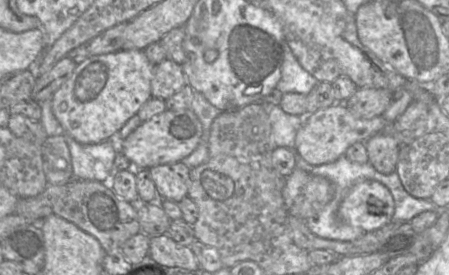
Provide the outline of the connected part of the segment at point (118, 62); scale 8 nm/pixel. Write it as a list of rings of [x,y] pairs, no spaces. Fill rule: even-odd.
[[[144,50],[89,56],[53,94],[53,114],[64,131],[81,144],[108,140],[152,97],[153,70]]]

